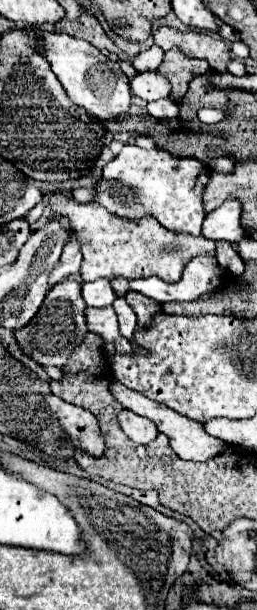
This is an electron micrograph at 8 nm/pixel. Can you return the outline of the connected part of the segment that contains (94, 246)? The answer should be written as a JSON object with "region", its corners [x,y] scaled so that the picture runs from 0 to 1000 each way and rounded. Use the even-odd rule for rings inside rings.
{"region":[[[210,318],[195,321],[195,338],[202,344],[226,351],[226,354],[257,354],[272,361],[272,377],[304,387],[311,400],[319,400],[319,416],[327,416],[327,426],[319,426],[319,439],[311,439],[311,452],[327,462],[358,462],[358,459],[381,459],[381,456],[498,456],[498,459],[521,459],[521,456],[576,456],[576,452],[615,452],[630,456],[638,462],[693,462],[700,452],[708,452],[708,443],[716,436],[732,433],[732,426],[778,413],[817,413],[833,416],[833,393],[809,393],[794,387],[747,387],[747,384],[677,384],[677,380],[654,380],[646,374],[630,374],[591,354],[576,357],[545,357],[537,364],[521,361],[475,361],[444,351],[428,351],[405,338],[374,334],[374,331],[350,331],[350,334],[311,334],[311,331],[288,331],[288,328],[257,328],[241,318]]]}

